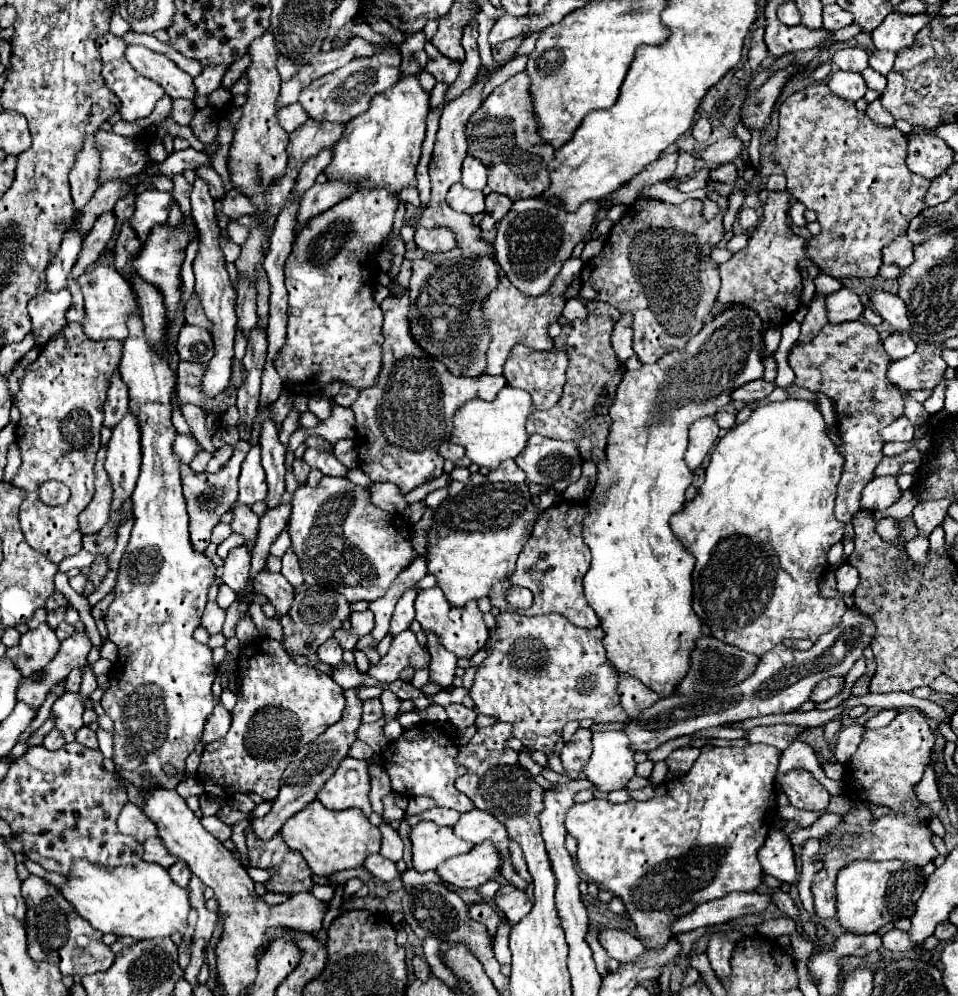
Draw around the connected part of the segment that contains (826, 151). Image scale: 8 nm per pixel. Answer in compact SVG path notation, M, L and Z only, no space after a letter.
M824 82L812 84L792 94L780 106L780 130L776 136L776 164L784 170L788 192L808 210L816 212L822 226L818 236L806 242L810 260L828 276L842 278L874 278L882 264L882 248L894 238L904 236L908 224L926 206L924 196L930 180L914 174L906 166L906 136L896 126L878 126L866 112L856 110L854 102L834 96Z

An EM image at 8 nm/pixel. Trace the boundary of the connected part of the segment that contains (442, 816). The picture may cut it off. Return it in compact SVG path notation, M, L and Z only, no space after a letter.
M430 808L430 810L424 810L420 814L408 816L406 820L408 820L410 826L416 826L420 820L432 820L438 826L454 826L458 818L460 818L458 812L452 812L452 810L446 810L446 808Z

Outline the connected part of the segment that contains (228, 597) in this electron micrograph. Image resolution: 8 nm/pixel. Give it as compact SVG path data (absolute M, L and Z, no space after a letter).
M222 584L222 586L220 586L220 594L218 594L218 598L216 598L216 604L218 604L222 610L226 610L234 600L236 600L236 592L232 592L226 584Z

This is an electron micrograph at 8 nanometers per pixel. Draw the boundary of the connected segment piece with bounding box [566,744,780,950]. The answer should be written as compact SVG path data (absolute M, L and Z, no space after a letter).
M766 744L744 748L716 746L710 752L702 752L686 776L656 786L652 800L612 804L604 798L594 798L570 808L566 830L578 840L580 870L588 880L622 898L630 920L636 924L636 938L646 950L664 948L672 936L672 922L692 912L692 908L730 892L752 892L762 884L758 850L776 814L774 774L778 758L780 752Z

